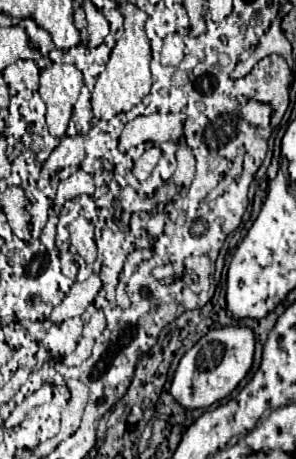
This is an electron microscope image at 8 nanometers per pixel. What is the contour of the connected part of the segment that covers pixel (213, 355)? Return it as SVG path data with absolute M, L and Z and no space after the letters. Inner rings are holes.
M224 326L210 330L202 340L198 340L192 350L188 350L174 374L170 394L184 408L208 408L210 404L230 396L230 392L240 384L240 380L250 372L254 362L256 336L248 326Z

